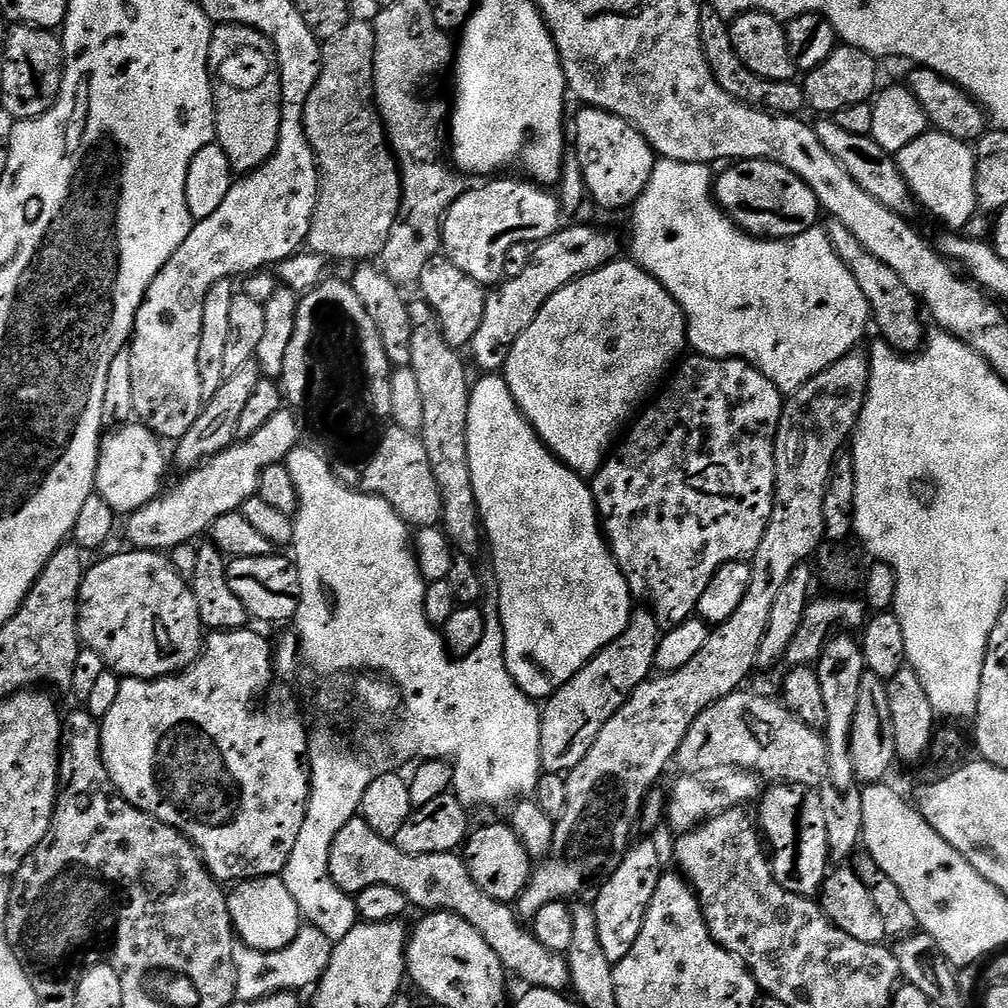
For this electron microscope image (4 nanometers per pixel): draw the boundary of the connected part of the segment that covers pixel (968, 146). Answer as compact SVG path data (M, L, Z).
M929 130L895 153L894 159L902 178L908 183L913 200L934 219L941 220L948 227L945 229L964 230L972 215L977 215L976 154L971 143Z

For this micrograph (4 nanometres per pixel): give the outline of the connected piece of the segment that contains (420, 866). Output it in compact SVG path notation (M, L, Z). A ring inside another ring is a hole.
M357 818L346 822L346 826L338 830L334 846L330 846L328 869L330 878L334 878L334 886L343 892L355 894L366 890L366 886L394 886L394 890L402 890L402 894L406 894L413 909L424 908L425 913L454 913L470 922L470 926L474 926L474 930L486 938L486 946L498 954L505 973L525 980L528 988L545 988L561 994L569 991L572 975L568 969L567 955L546 950L546 946L534 938L512 904L498 902L490 898L486 890L478 890L478 882L470 878L463 855L456 852L423 852L416 856L413 852L403 852L398 850L395 842L374 834L364 820Z

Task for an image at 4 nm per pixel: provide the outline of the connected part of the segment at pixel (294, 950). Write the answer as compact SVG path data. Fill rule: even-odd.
M311 926L301 927L300 933L281 952L263 952L248 948L245 944L234 946L234 970L236 971L236 1000L254 1002L275 992L296 992L300 988L311 989L319 984L326 966L330 966L334 941L326 938L322 930Z

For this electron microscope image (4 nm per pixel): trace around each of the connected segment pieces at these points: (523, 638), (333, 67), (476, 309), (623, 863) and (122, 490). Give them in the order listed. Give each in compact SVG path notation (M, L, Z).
M484 374L481 380L471 385L470 406L468 407L468 457L470 458L470 478L474 482L474 494L476 505L480 511L480 522L486 544L492 547L492 568L496 571L495 591L500 597L500 625L504 631L504 657L506 666L514 678L514 682L525 694L537 702L543 702L554 695L557 690L590 658L597 656L603 648L610 646L614 638L618 638L628 629L628 623L634 611L634 597L618 562L612 556L612 550L604 539L600 516L596 513L596 503L592 497L589 481L578 475L573 468L567 468L552 451L540 441L540 436L532 428L532 423L520 412L520 407L514 402L514 398L503 375Z
M354 19L346 30L323 41L318 82L306 98L304 129L320 167L318 206L306 248L329 261L375 261L400 219L400 165L384 133L374 94L375 41L375 27Z
M438 254L430 258L430 262L426 262L422 269L418 291L434 314L438 314L446 342L450 342L450 346L457 350L467 349L474 334L478 334L478 326L482 326L482 316L486 314L488 297L485 285L474 282L474 278L462 274L462 270L458 270L458 266L454 266L454 262L450 262L447 256Z
M644 840L641 844L633 843L621 858L620 863L611 869L608 881L600 888L594 899L596 917L598 918L598 942L602 942L602 950L606 958L615 966L630 954L634 942L638 942L638 934L642 930L642 922L646 918L646 910L650 906L650 898L654 898L654 890L662 875L660 868L660 852L652 840Z
M130 422L103 437L96 467L95 491L117 515L132 515L159 497L166 472L166 458L161 447L159 437L139 422Z

